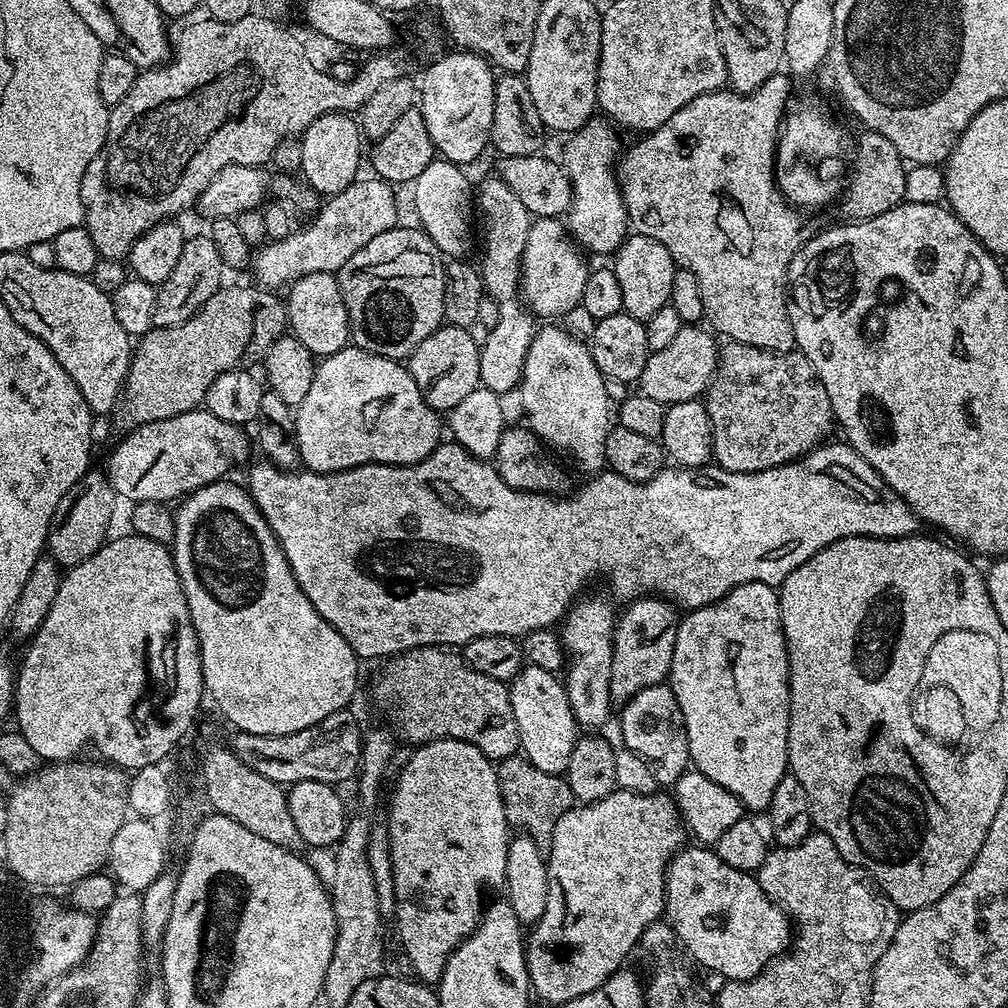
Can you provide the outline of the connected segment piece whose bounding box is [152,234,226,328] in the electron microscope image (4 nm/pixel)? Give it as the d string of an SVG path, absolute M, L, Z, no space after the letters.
M189 235L182 246L182 254L170 270L170 278L158 285L156 293L156 313L152 319L153 325L158 328L174 326L186 322L198 309L225 283L226 269L218 250L214 246L211 235Z

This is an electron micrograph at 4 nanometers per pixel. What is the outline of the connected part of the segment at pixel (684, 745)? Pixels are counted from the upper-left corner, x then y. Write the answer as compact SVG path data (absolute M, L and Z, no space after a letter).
M671 683L655 684L654 686L646 686L646 690L638 690L638 694L631 696L628 703L619 709L618 720L619 716L620 736L624 739L622 741L623 747L634 750L634 754L638 754L638 758L642 758L652 767L657 785L675 786L678 778L682 778L682 774L689 771L690 757L688 754L688 739L686 738L686 722L682 718L678 698L674 698Z

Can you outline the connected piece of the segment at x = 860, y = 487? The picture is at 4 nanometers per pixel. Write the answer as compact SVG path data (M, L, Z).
M455 442L437 444L436 449L425 460L419 460L416 464L363 464L341 472L284 471L269 462L256 465L253 463L247 469L246 487L258 510L266 518L270 530L274 530L302 594L310 598L310 606L314 606L314 610L318 610L318 614L322 614L322 618L326 618L326 622L330 622L330 626L334 626L334 630L338 630L338 634L342 634L342 638L350 642L357 658L367 662L376 660L379 656L399 656L412 648L462 646L486 634L523 638L532 631L551 629L563 621L569 608L585 591L584 583L587 580L596 580L599 576L608 579L613 594L624 600L623 602L631 602L641 596L659 596L675 604L677 609L691 610L704 608L715 600L721 600L730 590L750 582L779 586L795 568L806 562L806 558L818 554L818 550L842 538L873 536L893 540L899 536L917 535L922 528L921 520L912 513L910 506L906 506L904 499L876 473L874 466L870 466L866 458L859 456L851 444L832 443L825 442L798 460L761 472L731 472L719 466L665 466L658 475L646 482L630 482L630 478L622 478L622 474L601 470L585 479L588 481L576 493L573 491L571 494L552 495L547 492L513 490L506 486L506 482L502 482L489 461L471 456L462 445Z

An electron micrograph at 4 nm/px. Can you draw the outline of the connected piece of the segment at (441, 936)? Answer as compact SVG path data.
M431 740L429 744L421 744L416 752L404 764L400 777L396 780L396 789L392 792L392 805L388 808L388 856L392 859L392 892L396 895L396 932L400 935L400 944L408 955L408 964L417 972L423 983L432 986L442 978L446 962L452 956L452 951L476 929L482 915L480 895L487 884L503 885L506 874L506 858L508 857L508 841L510 839L510 825L504 807L502 794L498 786L496 769L493 761L482 754L474 746L461 740Z

